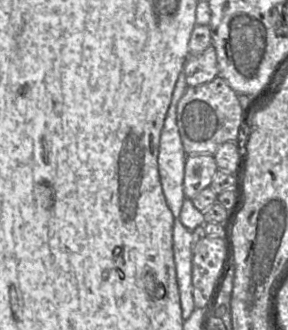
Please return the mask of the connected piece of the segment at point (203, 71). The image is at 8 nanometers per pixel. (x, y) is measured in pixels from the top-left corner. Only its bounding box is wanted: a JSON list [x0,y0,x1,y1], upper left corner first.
[183,44,218,86]

